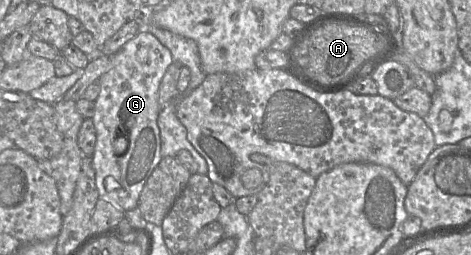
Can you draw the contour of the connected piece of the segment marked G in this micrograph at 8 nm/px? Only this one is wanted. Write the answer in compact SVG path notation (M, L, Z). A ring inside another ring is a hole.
M140 31L111 57L112 67L100 79L100 92L96 99L93 124L96 129L96 145L92 157L95 183L99 198L109 201L124 212L138 207L140 193L161 159L160 130L157 124L159 112L158 91L167 68L174 62L172 53L151 33ZM113 177L118 187L106 191L104 180Z

